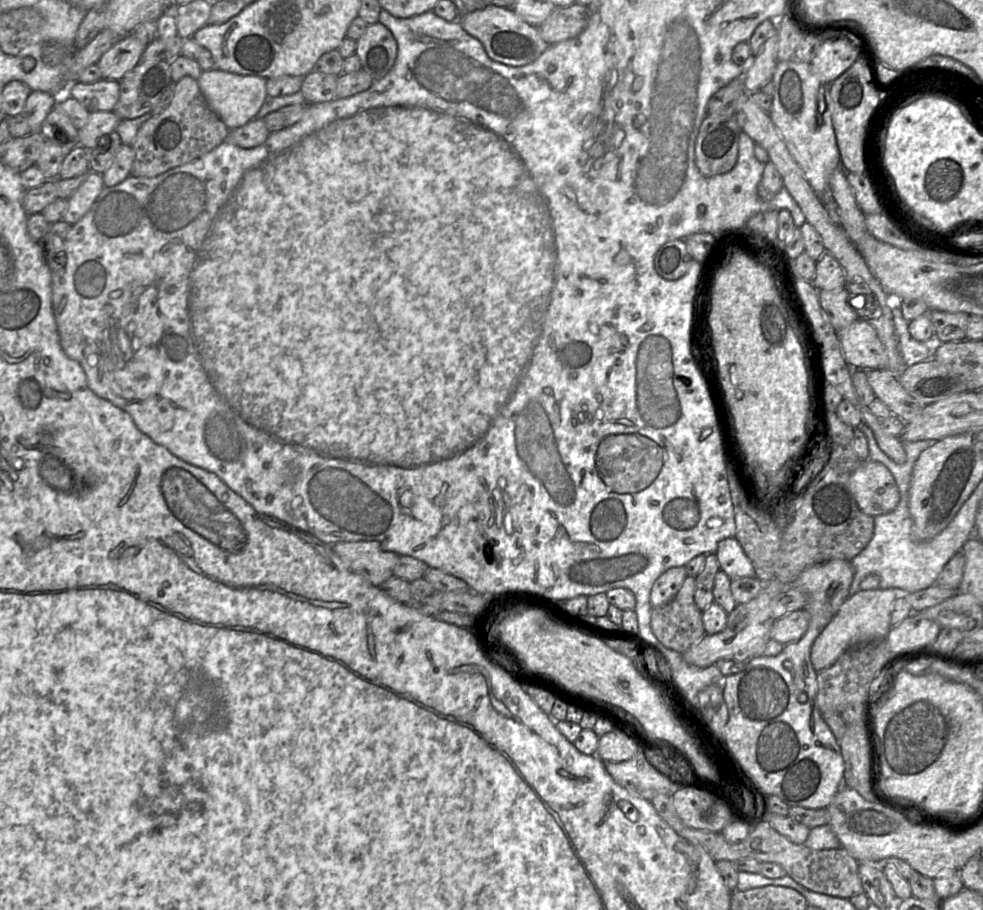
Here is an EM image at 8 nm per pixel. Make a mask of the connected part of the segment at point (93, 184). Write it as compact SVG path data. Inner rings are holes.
M89 172L76 192L67 199L68 208L63 220L70 225L74 225L80 221L90 210L104 187L102 175Z

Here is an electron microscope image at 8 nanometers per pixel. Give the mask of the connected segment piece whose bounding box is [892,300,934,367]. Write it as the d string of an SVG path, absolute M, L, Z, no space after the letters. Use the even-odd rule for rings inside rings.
M892 300L892 319L899 342L899 350L907 367L933 359L934 345L931 342L920 342L911 337L908 324L901 313L896 300Z

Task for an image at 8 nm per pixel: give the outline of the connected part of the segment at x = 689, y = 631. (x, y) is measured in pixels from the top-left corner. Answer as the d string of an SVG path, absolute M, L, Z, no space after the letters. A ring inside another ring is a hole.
M687 576L674 598L651 611L651 630L667 648L684 653L705 634L702 611L694 602L696 581Z

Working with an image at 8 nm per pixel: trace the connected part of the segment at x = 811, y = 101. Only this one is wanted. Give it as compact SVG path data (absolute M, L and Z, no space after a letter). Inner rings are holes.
M796 60L777 62L772 78L774 93L769 112L790 155L801 168L818 197L827 197L832 172L840 167L840 155L831 118L829 84L823 84L811 63Z

